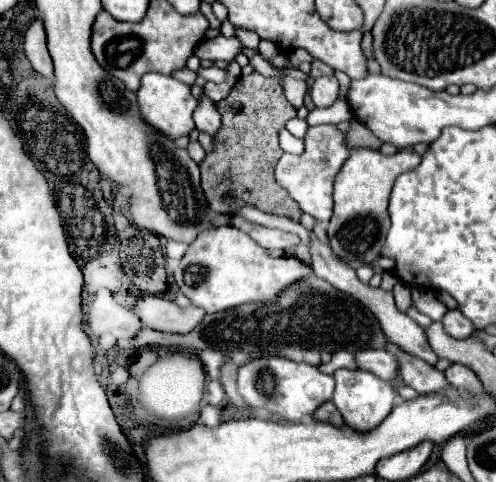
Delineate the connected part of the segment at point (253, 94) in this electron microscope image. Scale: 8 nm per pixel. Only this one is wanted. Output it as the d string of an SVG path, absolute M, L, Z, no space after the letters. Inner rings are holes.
M258 72L238 78L232 92L218 102L222 126L214 136L214 148L200 162L202 188L216 214L234 214L242 206L254 206L266 214L286 216L300 222L302 210L288 192L276 184L274 168L282 156L278 132L296 116L296 108L286 100L282 84Z

